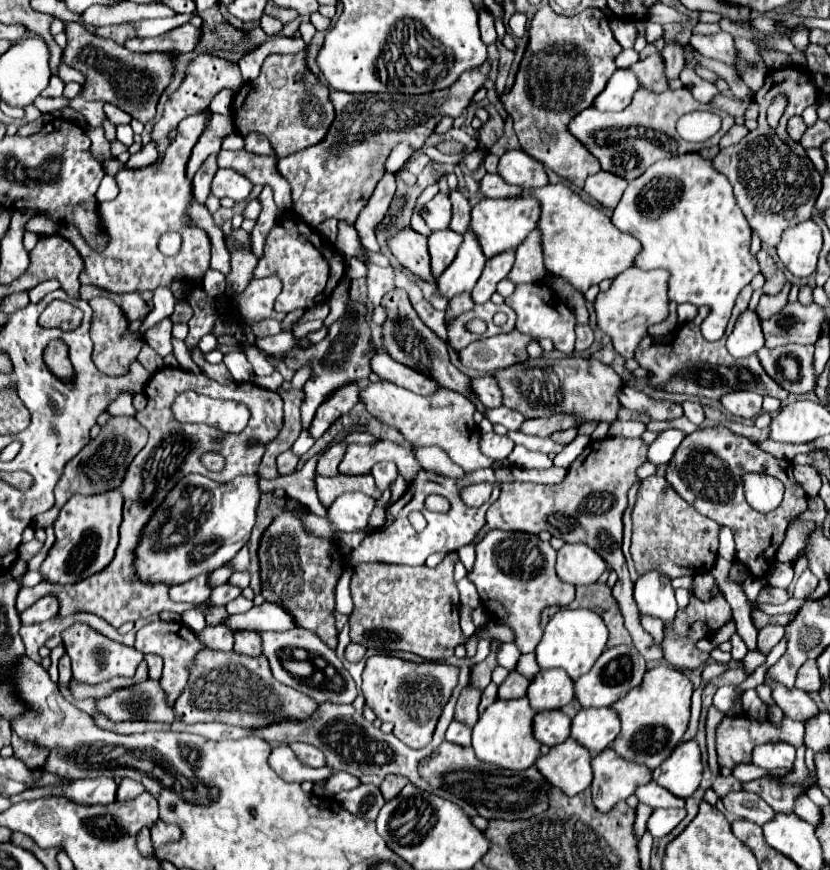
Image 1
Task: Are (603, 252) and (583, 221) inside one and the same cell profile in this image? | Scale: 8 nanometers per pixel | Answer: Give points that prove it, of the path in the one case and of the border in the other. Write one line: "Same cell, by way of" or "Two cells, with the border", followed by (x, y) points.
Same cell, by way of (601, 235)

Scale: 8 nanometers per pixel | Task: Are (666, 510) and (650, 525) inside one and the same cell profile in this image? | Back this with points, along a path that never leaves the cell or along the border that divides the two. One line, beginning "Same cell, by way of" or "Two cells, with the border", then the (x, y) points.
Same cell, by way of (650, 521)

